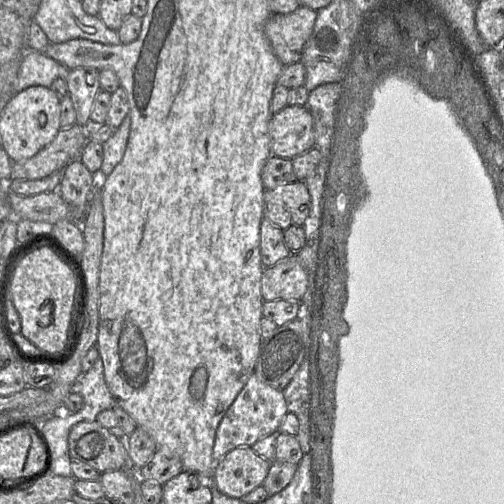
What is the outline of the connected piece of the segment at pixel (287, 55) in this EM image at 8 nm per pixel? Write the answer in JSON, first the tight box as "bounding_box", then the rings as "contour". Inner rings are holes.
{"bounding_box":[264,6,317,64],"contour":[[[299,6],[288,14],[271,14],[264,26],[264,33],[281,64],[300,61],[316,18],[317,11],[306,6]]]}

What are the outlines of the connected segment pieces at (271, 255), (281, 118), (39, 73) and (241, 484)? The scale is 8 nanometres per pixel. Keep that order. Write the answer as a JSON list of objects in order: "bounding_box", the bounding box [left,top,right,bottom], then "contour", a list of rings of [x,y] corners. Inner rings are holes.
[{"bounding_box":[260,218,290,267],"contour":[[[263,218],[260,226],[260,255],[264,267],[272,267],[290,255],[283,230]]]},{"bounding_box":[269,106,315,160],"contour":[[[286,106],[269,123],[271,156],[292,160],[315,143],[313,118],[304,106]]]},{"bounding_box":[16,50,70,94],"contour":[[[35,50],[25,51],[18,73],[16,94],[32,86],[50,88],[55,79],[65,79],[69,71],[70,69],[45,53]]]},{"bounding_box":[213,447,270,498],"contour":[[[237,447],[215,462],[213,485],[229,497],[242,498],[262,486],[270,464],[251,447]]]}]

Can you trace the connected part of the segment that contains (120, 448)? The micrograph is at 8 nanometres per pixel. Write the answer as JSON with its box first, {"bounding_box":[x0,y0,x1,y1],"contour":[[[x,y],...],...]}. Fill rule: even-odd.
{"bounding_box":[68,420,130,474],"contour":[[[96,420],[75,424],[68,442],[73,461],[87,463],[101,474],[130,465],[125,440],[117,438]]]}

